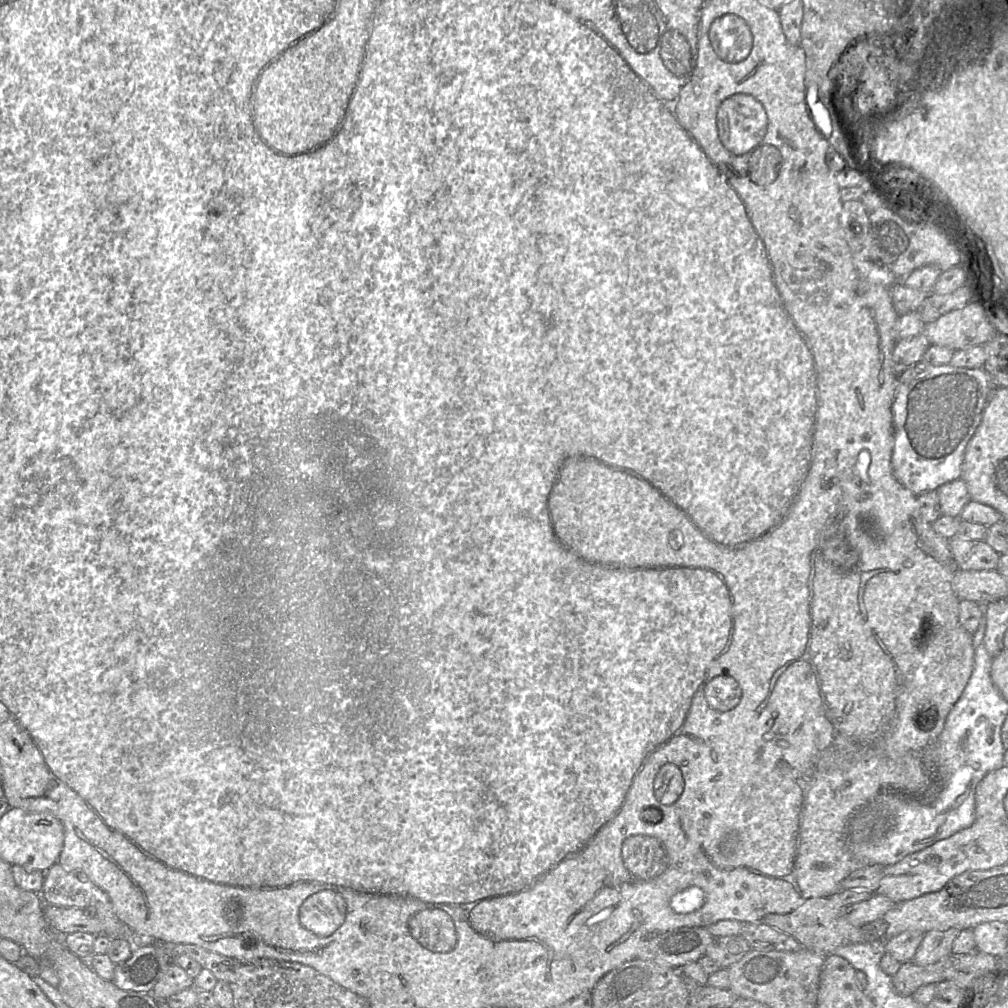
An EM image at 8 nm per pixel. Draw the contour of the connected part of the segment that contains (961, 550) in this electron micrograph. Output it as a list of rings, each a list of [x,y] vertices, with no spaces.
[[[955,535],[948,543],[958,569],[988,571],[998,568],[1000,554],[985,540],[961,539]]]

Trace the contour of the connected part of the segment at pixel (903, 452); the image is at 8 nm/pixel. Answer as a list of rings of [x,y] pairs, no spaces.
[[[919,362],[899,375],[892,404],[894,447],[891,466],[895,477],[905,488],[920,495],[961,478],[965,448],[979,426],[984,408],[995,388],[1001,387],[993,385],[990,375],[982,367],[965,368]]]

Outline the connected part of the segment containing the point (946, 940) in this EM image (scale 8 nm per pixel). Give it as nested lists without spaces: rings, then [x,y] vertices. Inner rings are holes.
[[[950,928],[944,931],[930,930],[924,933],[912,961],[917,965],[926,966],[951,955],[953,942],[959,932],[957,928]]]

